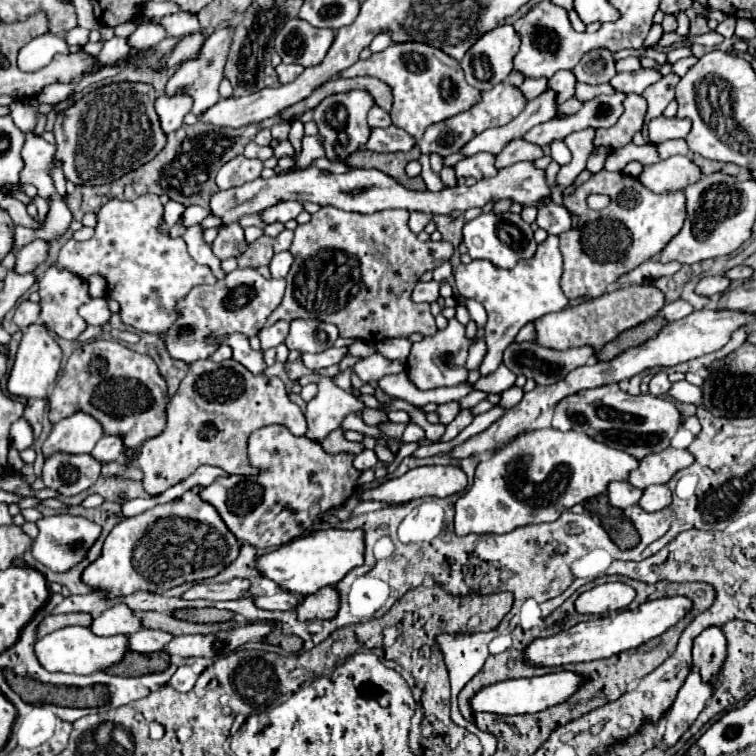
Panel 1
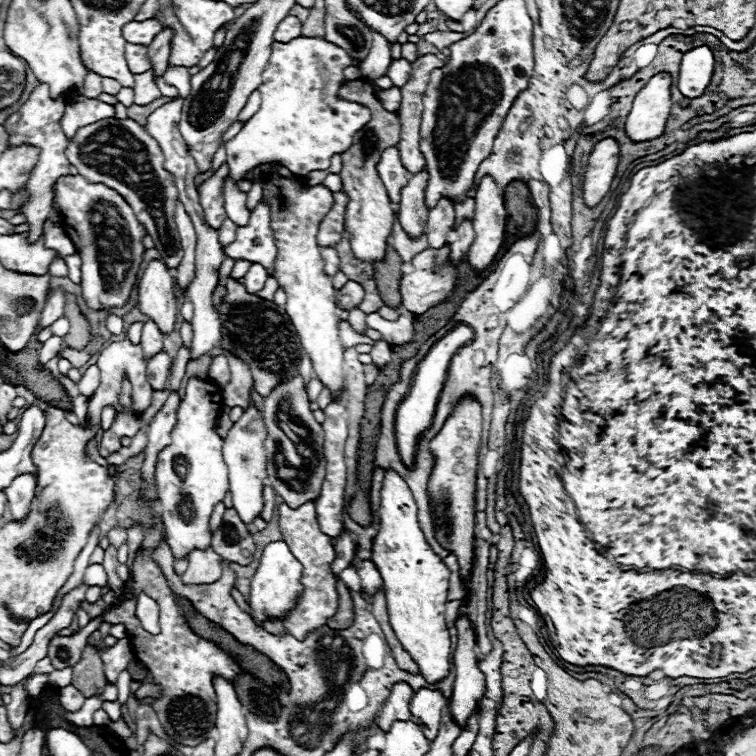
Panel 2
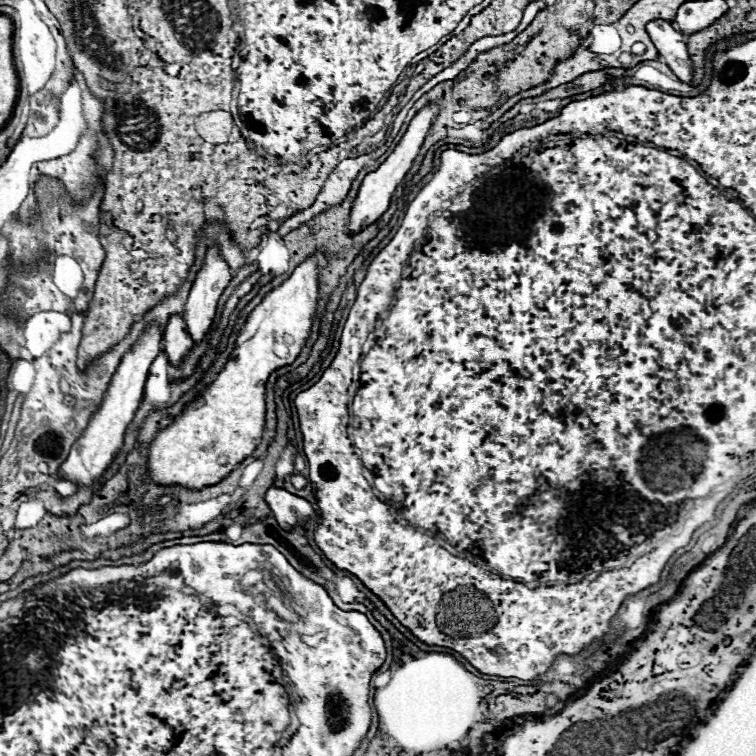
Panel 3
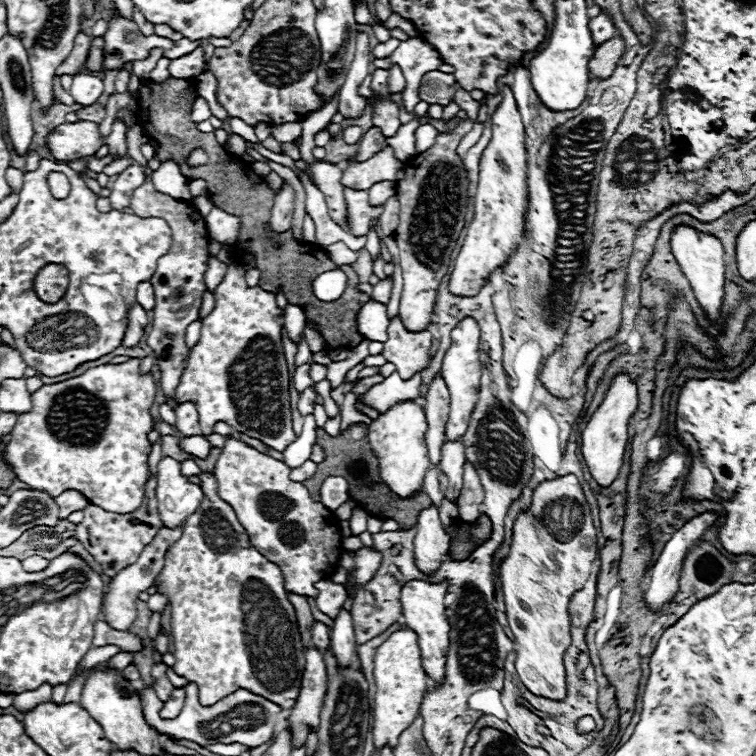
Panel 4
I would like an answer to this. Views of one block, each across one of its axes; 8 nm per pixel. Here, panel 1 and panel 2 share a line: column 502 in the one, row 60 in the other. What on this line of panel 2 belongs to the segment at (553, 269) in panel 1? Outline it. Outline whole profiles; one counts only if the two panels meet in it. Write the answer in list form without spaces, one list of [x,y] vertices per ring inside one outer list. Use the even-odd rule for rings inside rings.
[[[300,36],[290,42],[274,42],[272,44],[270,62],[262,72],[264,82],[258,88],[258,92],[262,94],[262,106],[244,124],[244,128],[226,144],[228,166],[230,166],[232,178],[228,178],[224,182],[224,210],[226,210],[226,216],[236,226],[248,224],[250,212],[246,208],[246,194],[236,188],[234,180],[244,180],[244,174],[248,170],[252,170],[264,162],[280,162],[296,176],[306,176],[306,172],[312,172],[312,170],[326,170],[330,166],[330,158],[334,154],[346,152],[352,146],[354,134],[364,124],[370,122],[370,110],[366,106],[338,98],[340,80],[344,80],[342,68],[350,66],[350,64],[356,64],[356,62],[352,62],[350,56],[342,48],[326,42],[320,36]]]

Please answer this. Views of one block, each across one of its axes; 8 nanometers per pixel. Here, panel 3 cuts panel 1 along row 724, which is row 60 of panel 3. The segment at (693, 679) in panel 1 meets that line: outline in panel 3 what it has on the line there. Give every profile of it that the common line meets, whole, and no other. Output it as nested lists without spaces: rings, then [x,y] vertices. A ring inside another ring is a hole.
[[[652,20],[646,24],[646,32],[654,42],[658,54],[670,66],[670,70],[682,80],[692,82],[692,60],[682,40],[682,32],[678,32],[668,20]]]

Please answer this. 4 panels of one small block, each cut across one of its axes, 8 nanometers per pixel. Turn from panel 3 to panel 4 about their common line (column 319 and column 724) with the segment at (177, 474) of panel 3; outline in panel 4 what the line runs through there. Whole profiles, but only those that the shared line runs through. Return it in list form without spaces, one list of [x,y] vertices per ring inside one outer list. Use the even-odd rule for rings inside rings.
[[[680,226],[680,228],[676,228],[676,232],[672,236],[672,254],[674,254],[682,274],[686,276],[686,280],[694,292],[694,298],[702,306],[704,314],[708,316],[708,320],[712,324],[716,324],[720,318],[720,308],[722,308],[722,300],[724,300],[724,282],[726,282],[726,278],[724,278],[724,272],[726,272],[724,248],[722,248],[720,240],[710,234],[702,234],[694,228]]]

